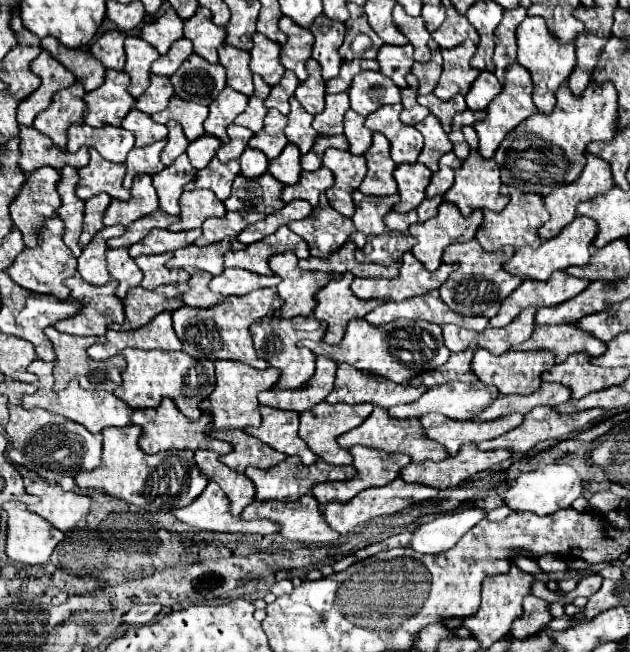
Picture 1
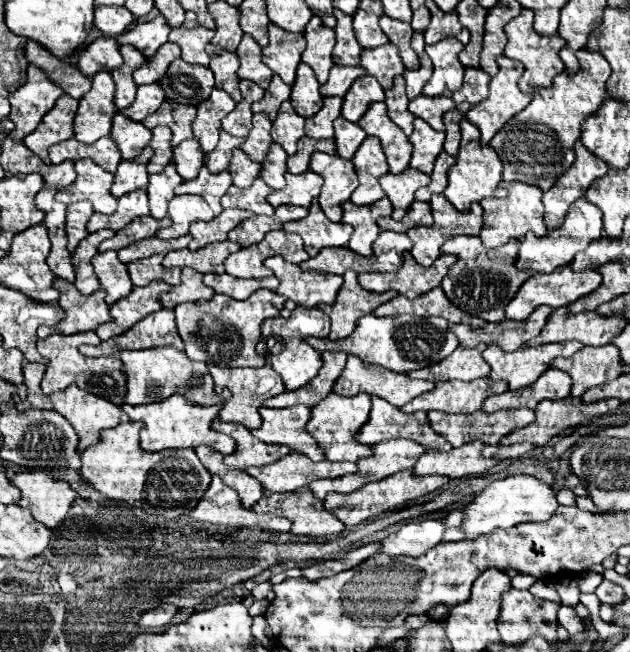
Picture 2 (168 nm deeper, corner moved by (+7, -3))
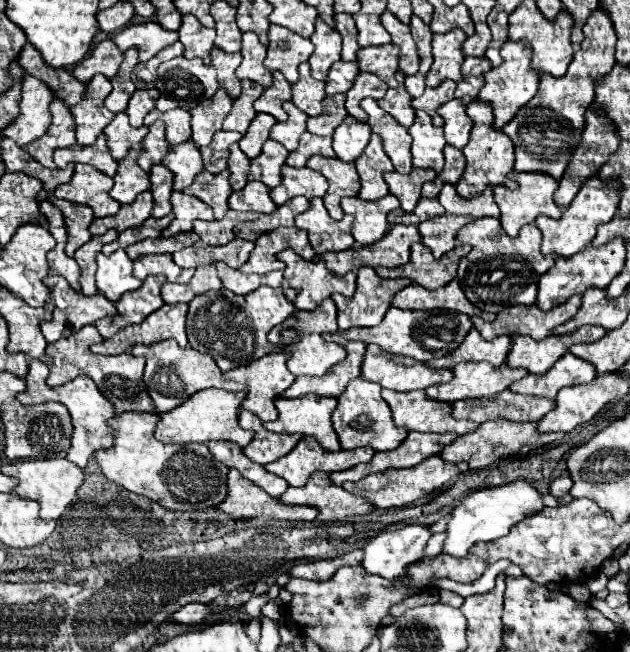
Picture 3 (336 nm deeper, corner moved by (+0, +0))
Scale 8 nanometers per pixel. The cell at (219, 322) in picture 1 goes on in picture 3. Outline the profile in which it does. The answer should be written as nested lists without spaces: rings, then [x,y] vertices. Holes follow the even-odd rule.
[[[258,287],[248,295],[236,295],[228,289],[196,295],[190,301],[190,309],[186,317],[188,341],[194,349],[208,353],[222,369],[222,373],[240,365],[248,365],[260,359],[262,355],[276,351],[276,345],[272,345],[266,339],[266,335],[276,323],[282,323],[290,315],[294,315],[296,295],[298,291],[292,287],[278,287],[278,289]]]

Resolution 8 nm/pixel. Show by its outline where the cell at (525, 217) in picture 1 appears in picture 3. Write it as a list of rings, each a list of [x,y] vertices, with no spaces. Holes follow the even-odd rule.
[[[512,171],[510,179],[514,179],[518,183],[516,189],[506,189],[504,185],[498,185],[494,189],[494,199],[496,199],[496,203],[498,203],[500,211],[502,211],[500,223],[502,223],[504,231],[510,237],[516,237],[520,227],[526,225],[526,223],[532,223],[538,215],[548,215],[552,219],[560,217],[562,211],[554,203],[554,191],[558,189],[558,181],[556,179],[552,179],[546,173],[518,173],[518,171]]]

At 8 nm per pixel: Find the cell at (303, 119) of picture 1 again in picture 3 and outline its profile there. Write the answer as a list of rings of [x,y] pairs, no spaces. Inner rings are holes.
[[[292,101],[284,103],[284,111],[288,113],[288,121],[276,123],[270,131],[270,139],[282,143],[288,151],[294,151],[298,141],[300,141],[300,135],[306,131],[308,117]]]

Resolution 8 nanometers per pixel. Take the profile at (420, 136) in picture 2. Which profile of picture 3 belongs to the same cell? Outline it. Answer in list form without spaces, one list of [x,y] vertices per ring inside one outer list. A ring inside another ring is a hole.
[[[416,111],[416,121],[408,127],[412,135],[412,163],[414,167],[434,169],[436,173],[444,167],[444,129],[434,127],[432,119],[424,111]]]

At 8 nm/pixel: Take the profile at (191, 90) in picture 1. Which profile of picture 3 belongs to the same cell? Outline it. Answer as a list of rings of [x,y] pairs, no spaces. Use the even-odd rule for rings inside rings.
[[[176,57],[158,67],[158,79],[156,79],[156,89],[160,91],[160,97],[156,99],[156,109],[158,111],[170,111],[170,109],[186,109],[192,111],[200,101],[212,97],[218,89],[218,79],[216,79],[216,69],[210,65],[204,65],[200,59],[186,59],[186,57]]]

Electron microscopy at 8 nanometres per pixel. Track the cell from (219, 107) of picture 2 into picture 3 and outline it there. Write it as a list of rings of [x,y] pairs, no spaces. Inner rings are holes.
[[[218,89],[210,99],[204,99],[196,109],[190,111],[192,115],[192,141],[202,147],[212,141],[212,135],[222,129],[222,121],[230,113],[232,99],[224,93],[224,89]]]

